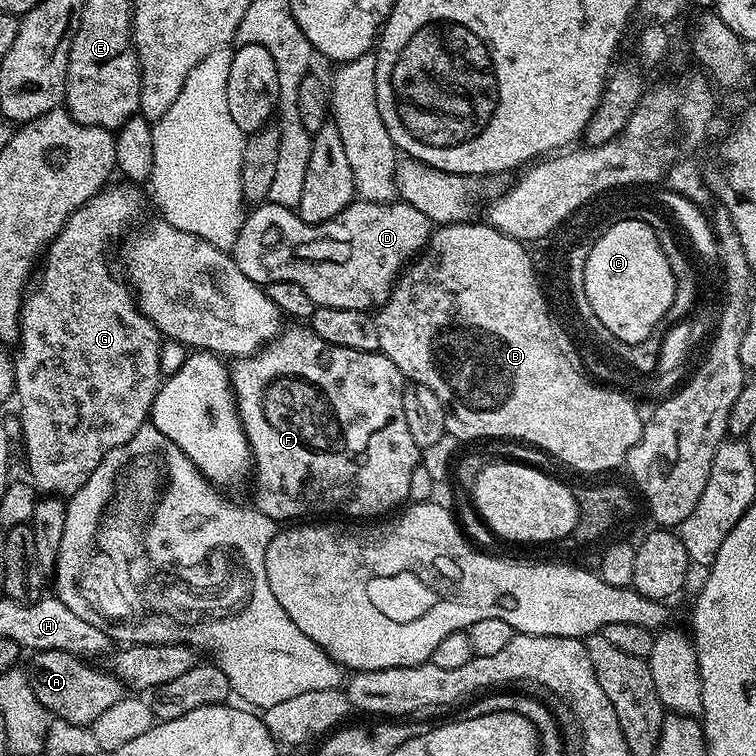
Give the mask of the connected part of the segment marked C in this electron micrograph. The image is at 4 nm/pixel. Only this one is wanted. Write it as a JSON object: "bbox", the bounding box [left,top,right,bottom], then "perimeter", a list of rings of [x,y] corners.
{"bbox":[584,218,676,345],"perimeter":[[[632,218],[610,225],[591,242],[586,258],[584,290],[598,321],[610,330],[610,334],[614,334],[621,345],[637,344],[660,327],[660,320],[674,302],[676,279],[654,230],[650,230],[646,222]]]}

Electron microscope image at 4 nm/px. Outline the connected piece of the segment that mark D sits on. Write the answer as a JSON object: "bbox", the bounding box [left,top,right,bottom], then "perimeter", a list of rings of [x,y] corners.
{"bbox":[234,202,430,312],"perimeter":[[[271,202],[261,203],[253,207],[256,208],[253,212],[251,209],[247,213],[244,227],[240,229],[240,237],[234,249],[236,265],[242,274],[246,274],[246,278],[258,286],[276,280],[291,280],[306,292],[316,306],[322,308],[359,312],[372,310],[372,307],[375,309],[391,296],[402,269],[409,263],[407,260],[412,255],[415,257],[427,245],[430,221],[426,214],[403,202],[391,206],[364,202],[359,206],[360,217],[352,228],[352,241],[334,241],[328,248],[328,264],[323,264],[312,257],[310,245],[302,245],[297,252],[292,245],[293,209],[279,208]]]}

